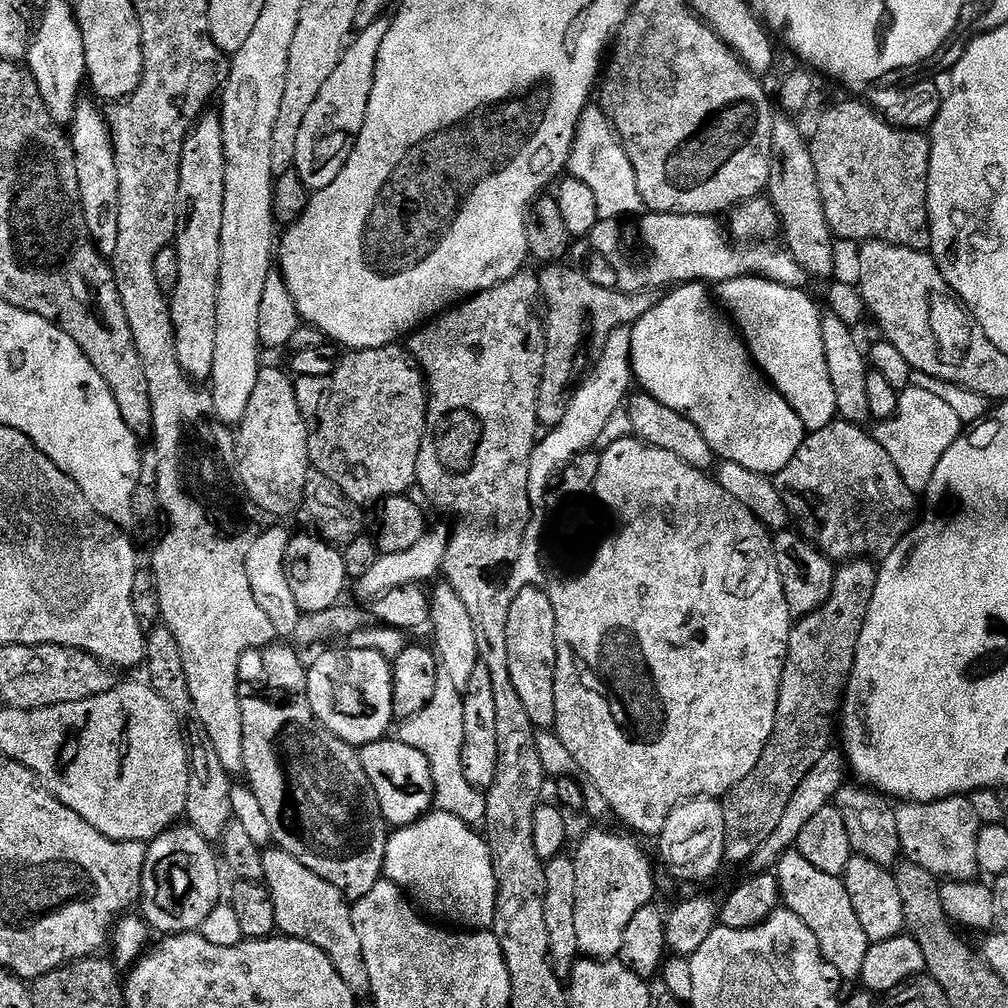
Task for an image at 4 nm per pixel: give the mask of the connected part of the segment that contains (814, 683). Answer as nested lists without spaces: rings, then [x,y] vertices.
[[[871,559],[850,560],[836,568],[836,577],[830,598],[818,610],[795,621],[788,653],[784,659],[782,682],[778,690],[778,710],[774,730],[768,739],[766,750],[762,750],[762,758],[758,758],[758,766],[738,782],[723,797],[724,806],[724,858],[725,861],[740,864],[751,861],[753,854],[774,834],[774,826],[782,822],[782,814],[786,814],[786,806],[798,790],[798,782],[814,770],[814,762],[822,758],[822,754],[833,743],[834,725],[838,713],[844,703],[844,692],[848,689],[848,679],[854,670],[854,658],[858,650],[858,638],[862,638],[862,626],[866,622],[866,614],[870,610],[870,602],[874,598],[874,586],[878,568]]]

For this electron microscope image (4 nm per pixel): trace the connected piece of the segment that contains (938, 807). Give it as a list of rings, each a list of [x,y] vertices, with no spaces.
[[[967,795],[948,796],[929,804],[901,803],[896,808],[896,821],[900,850],[907,863],[922,866],[933,878],[944,880],[970,880],[977,875],[976,850],[982,825]]]

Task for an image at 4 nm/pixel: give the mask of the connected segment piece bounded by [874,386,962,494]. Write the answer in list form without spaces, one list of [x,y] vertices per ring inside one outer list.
[[[909,386],[900,392],[896,414],[888,420],[879,421],[875,425],[874,435],[882,450],[890,454],[890,462],[898,466],[902,482],[906,482],[912,492],[924,494],[930,486],[930,478],[934,478],[938,462],[942,462],[942,454],[954,446],[956,439],[962,435],[962,427],[960,416],[950,401],[943,400],[928,388],[916,387]]]

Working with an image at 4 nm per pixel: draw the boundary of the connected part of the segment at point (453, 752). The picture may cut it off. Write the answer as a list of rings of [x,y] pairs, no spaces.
[[[440,671],[434,686],[434,698],[430,698],[430,702],[426,702],[418,714],[399,725],[398,739],[406,746],[414,746],[414,750],[422,750],[422,754],[426,754],[426,762],[430,762],[430,774],[436,787],[435,807],[441,812],[454,814],[454,818],[462,822],[480,826],[486,814],[486,795],[482,794],[481,789],[466,782],[466,774],[462,770],[463,705],[462,689],[454,686],[450,674]]]

